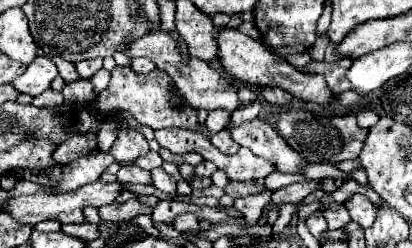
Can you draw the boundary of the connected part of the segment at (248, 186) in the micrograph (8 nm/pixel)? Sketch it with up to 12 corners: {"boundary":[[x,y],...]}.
{"boundary":[[230,181],[224,187],[232,199],[266,191],[266,185]]}

